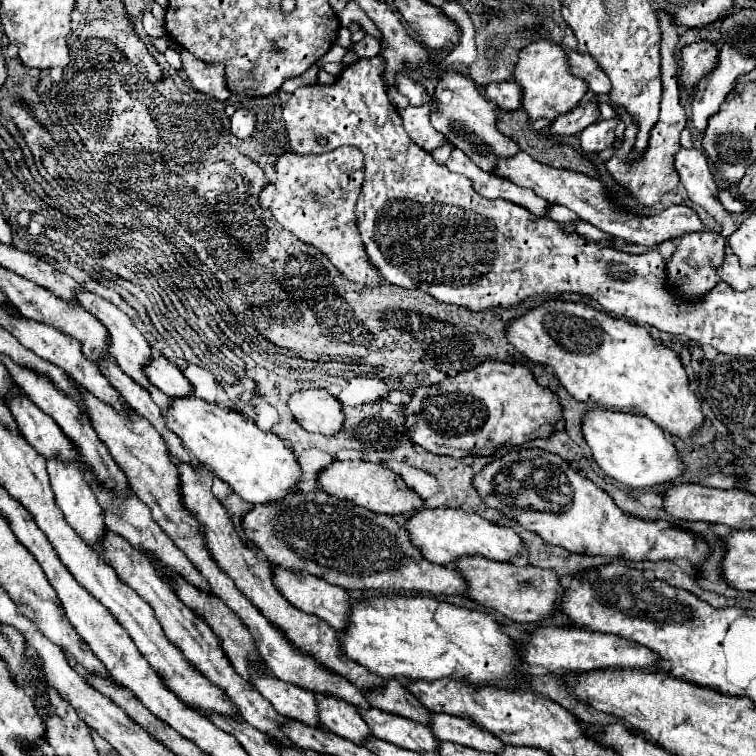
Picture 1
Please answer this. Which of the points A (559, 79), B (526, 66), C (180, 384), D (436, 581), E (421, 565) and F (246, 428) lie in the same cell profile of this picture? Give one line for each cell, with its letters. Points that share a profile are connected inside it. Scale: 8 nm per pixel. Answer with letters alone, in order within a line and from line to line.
A B
C
D E
F

